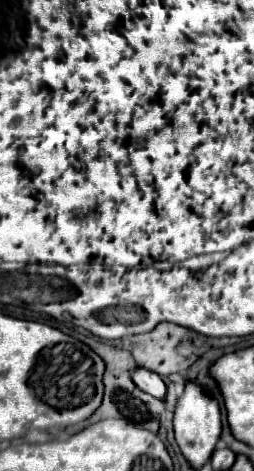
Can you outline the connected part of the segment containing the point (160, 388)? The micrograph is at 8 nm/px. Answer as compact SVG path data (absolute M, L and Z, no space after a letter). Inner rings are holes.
M138 368L138 370L134 370L134 382L138 384L138 388L148 392L150 396L166 400L166 384L164 384L164 380L158 374Z

